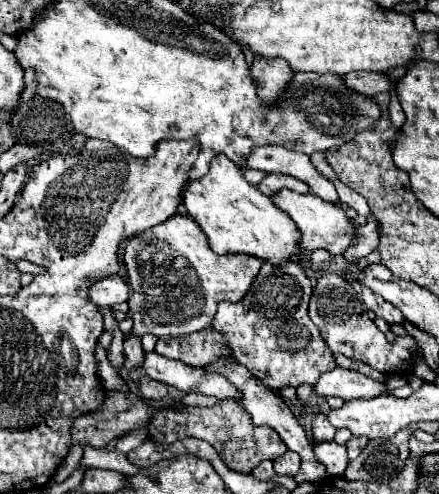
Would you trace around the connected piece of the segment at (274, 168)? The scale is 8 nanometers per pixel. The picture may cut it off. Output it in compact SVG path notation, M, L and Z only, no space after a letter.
M261 146L251 152L247 158L247 166L263 172L279 172L289 174L297 180L303 180L315 196L325 202L339 202L337 190L329 178L325 178L313 164L307 154L293 152L281 146Z

